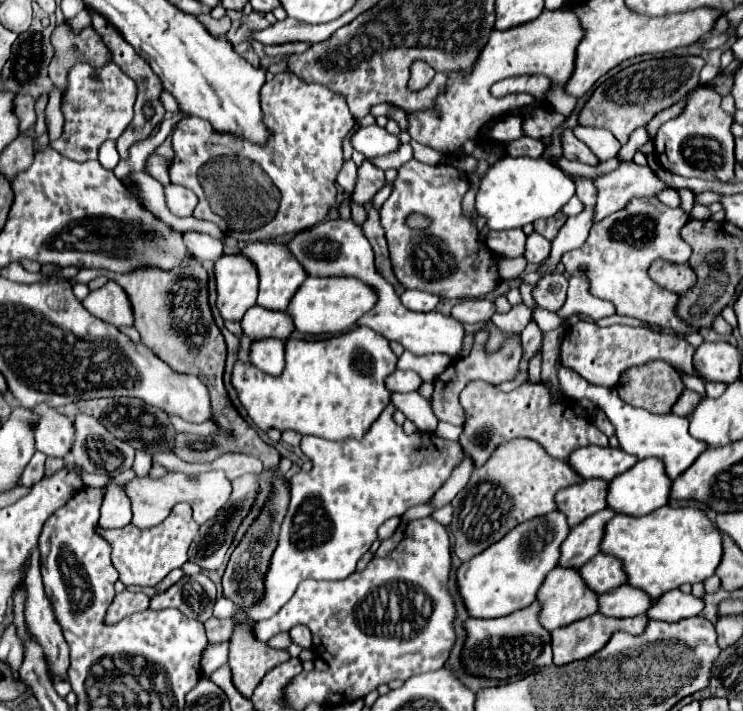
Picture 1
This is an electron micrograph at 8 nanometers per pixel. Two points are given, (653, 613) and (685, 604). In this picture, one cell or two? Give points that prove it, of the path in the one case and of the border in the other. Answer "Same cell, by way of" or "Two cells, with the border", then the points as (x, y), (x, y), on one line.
Same cell, by way of (685, 605)

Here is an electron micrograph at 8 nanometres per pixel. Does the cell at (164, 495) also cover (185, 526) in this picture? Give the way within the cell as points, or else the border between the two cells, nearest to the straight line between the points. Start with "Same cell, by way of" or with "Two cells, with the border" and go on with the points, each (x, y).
Two cells, with the border (131, 523), (136, 528), (140, 528), (140, 530), (153, 528), (168, 518), (174, 506), (179, 503), (188, 503), (193, 510), (193, 519), (199, 527)

